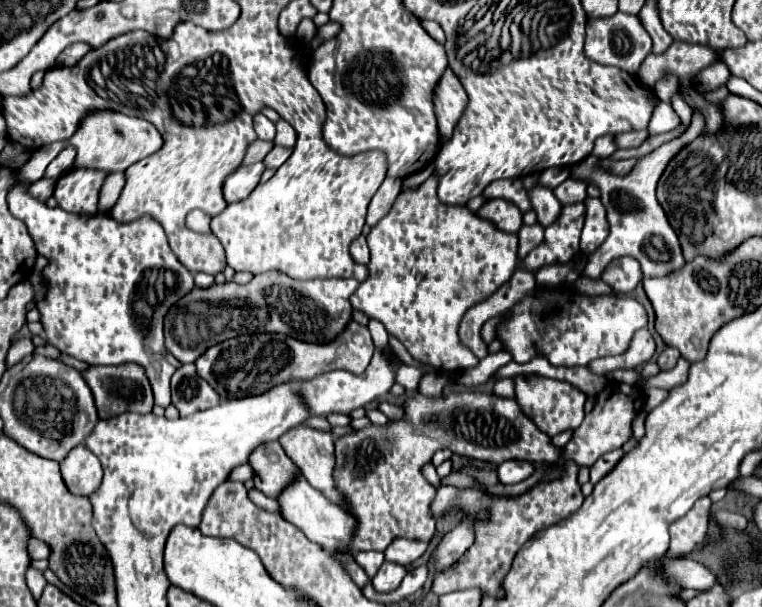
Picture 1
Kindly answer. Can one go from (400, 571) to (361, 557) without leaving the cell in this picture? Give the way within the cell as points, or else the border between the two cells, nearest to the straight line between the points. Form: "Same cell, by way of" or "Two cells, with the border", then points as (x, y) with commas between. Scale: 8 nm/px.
Two cells, with the border (370, 580), (378, 573), (379, 567), (385, 561)

